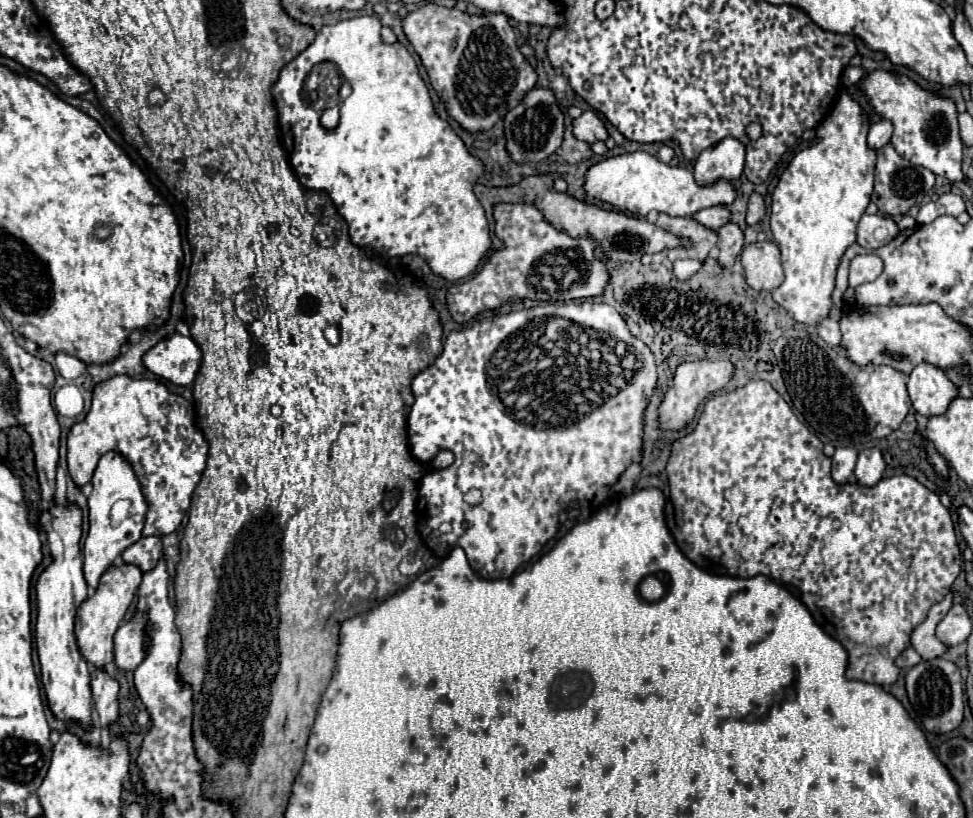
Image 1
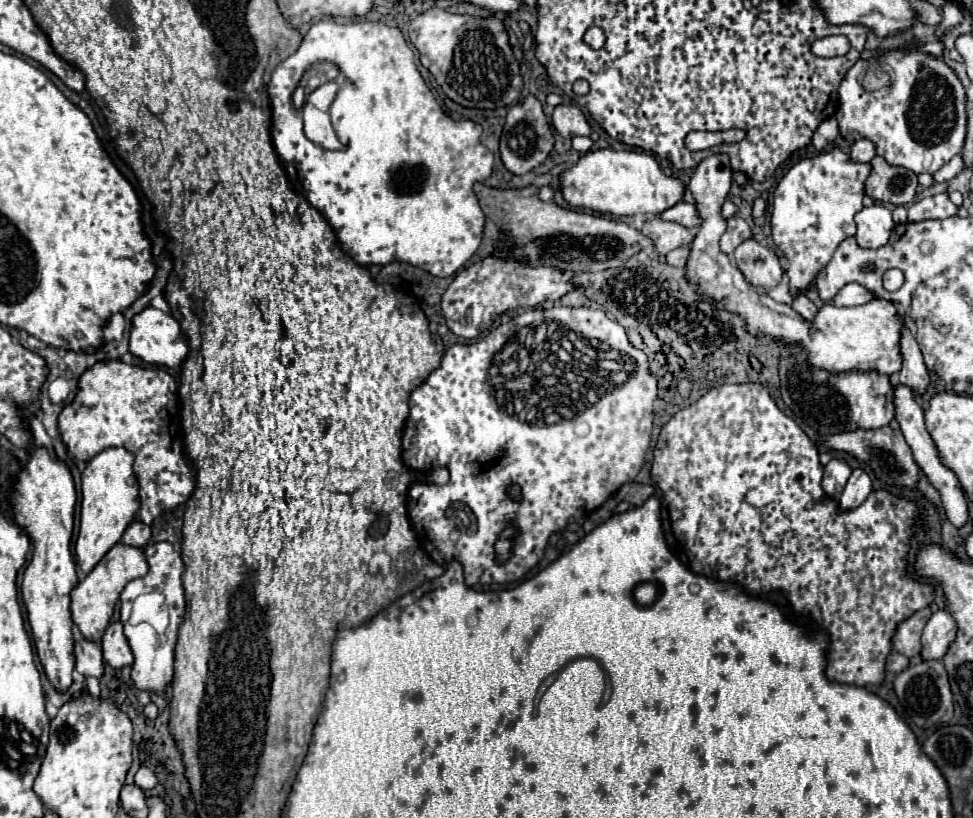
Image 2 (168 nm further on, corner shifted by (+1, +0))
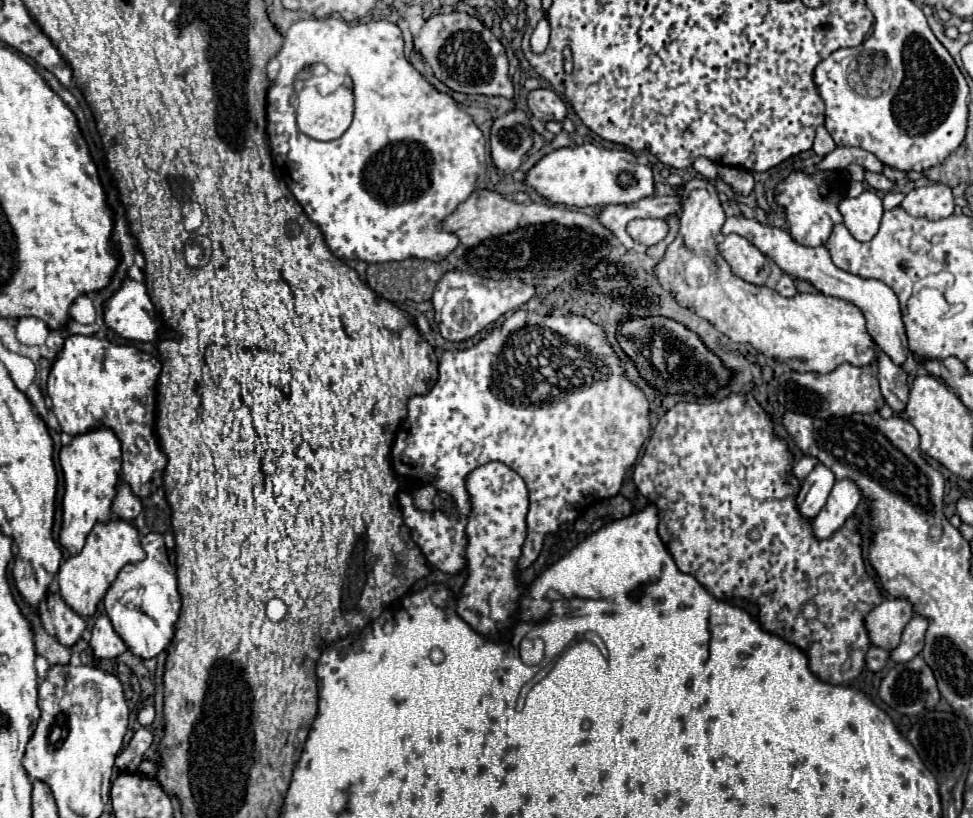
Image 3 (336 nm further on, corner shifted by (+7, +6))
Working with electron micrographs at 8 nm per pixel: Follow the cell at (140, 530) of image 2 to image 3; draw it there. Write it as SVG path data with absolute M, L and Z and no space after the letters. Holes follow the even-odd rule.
M120 482L116 486L116 496L112 500L112 514L122 520L134 520L140 514L140 510L142 510L140 498L132 494L128 484Z

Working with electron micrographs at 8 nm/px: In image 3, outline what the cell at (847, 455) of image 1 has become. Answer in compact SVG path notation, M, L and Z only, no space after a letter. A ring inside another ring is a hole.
M818 464L800 484L798 496L796 496L796 506L800 510L800 514L806 520L814 520L818 516L818 512L824 508L828 494L834 486L834 476L828 468L824 468L822 464Z

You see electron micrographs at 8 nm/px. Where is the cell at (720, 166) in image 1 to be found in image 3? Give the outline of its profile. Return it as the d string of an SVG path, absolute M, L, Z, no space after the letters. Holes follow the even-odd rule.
M694 178L684 184L682 192L682 216L680 216L680 228L674 238L674 242L666 248L664 258L654 266L654 274L664 290L670 290L676 296L676 302L692 312L696 316L708 320L716 330L726 334L732 342L750 344L758 352L762 352L768 358L774 358L778 362L788 364L796 372L832 372L836 366L848 362L852 366L866 366L876 362L876 344L866 332L864 316L846 300L824 296L822 292L816 294L804 294L796 292L796 296L786 298L780 296L776 290L768 286L756 286L750 284L736 274L732 274L730 266L724 262L724 258L716 250L716 236L720 234L720 228L726 220L726 214L722 210L722 204L718 200L718 192L714 184L702 182L706 178Z

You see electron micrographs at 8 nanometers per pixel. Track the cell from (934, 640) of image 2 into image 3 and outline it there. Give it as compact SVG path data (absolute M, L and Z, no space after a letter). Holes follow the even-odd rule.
M914 616L900 638L900 644L890 652L890 660L894 662L908 662L914 656L920 654L920 648L924 648L924 628L928 626L928 620L922 616Z

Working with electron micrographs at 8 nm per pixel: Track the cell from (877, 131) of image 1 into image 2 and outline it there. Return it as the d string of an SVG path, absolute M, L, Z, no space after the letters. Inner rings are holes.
M860 138L860 140L856 140L852 144L850 156L856 162L870 162L876 156L876 144L872 140L868 140L868 138Z

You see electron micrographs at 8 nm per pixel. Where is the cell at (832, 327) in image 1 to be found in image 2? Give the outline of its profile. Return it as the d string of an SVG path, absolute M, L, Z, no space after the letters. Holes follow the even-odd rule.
M800 294L798 298L792 300L792 308L794 308L804 320L808 320L808 322L812 322L812 320L816 318L816 314L818 314L818 308L816 308L804 294Z

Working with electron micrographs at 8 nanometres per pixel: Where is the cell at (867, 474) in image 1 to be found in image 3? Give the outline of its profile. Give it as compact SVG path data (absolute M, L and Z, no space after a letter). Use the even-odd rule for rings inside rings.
M840 480L834 484L828 504L812 522L812 532L818 540L830 538L836 530L844 526L844 522L854 514L860 502L860 490L852 480Z

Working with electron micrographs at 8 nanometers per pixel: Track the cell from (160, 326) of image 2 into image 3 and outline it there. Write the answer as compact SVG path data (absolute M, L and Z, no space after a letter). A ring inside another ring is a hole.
M124 278L122 286L104 302L104 322L122 338L136 340L136 342L152 342L156 338L174 338L174 332L160 330L162 320L156 316L156 310L154 310L154 304L150 302L146 286L132 278Z

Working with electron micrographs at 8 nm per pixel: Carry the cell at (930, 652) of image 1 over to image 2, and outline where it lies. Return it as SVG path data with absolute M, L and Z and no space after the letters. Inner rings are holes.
M930 608L918 610L914 616L910 616L906 622L902 622L894 634L894 650L900 654L906 654L908 658L916 658L922 652L922 630L932 616Z

